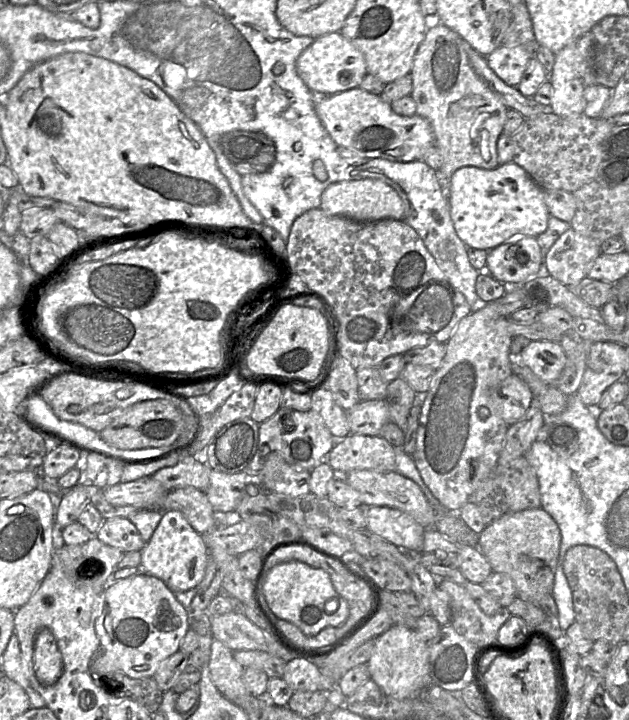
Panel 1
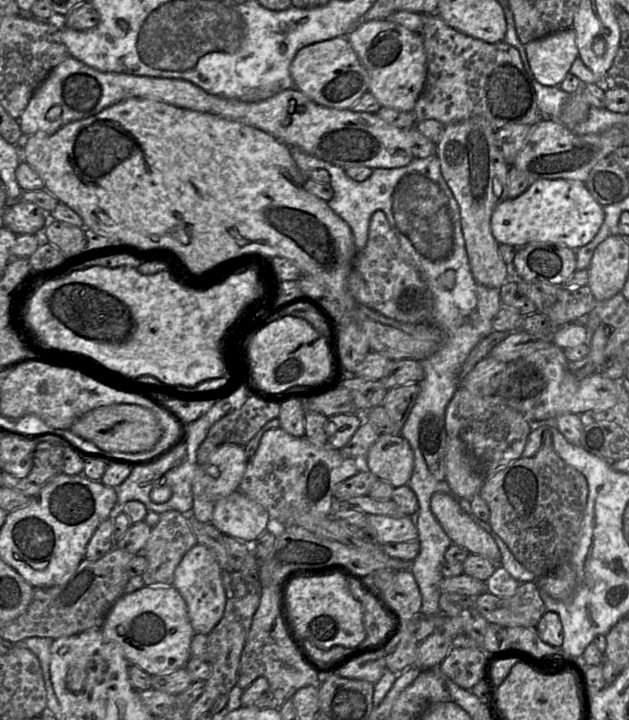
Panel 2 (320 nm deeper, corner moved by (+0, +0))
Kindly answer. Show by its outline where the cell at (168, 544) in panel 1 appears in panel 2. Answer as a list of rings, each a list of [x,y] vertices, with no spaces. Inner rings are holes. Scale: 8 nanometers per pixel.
[[[197,543],[182,558],[175,569],[172,585],[186,602],[187,612],[195,634],[209,635],[221,620],[227,596],[221,580],[222,569],[213,552]]]

